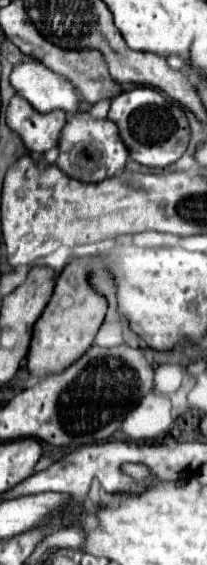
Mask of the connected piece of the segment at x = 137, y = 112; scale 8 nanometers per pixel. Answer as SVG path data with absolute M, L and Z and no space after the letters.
M135 87L113 97L109 119L119 127L119 135L129 149L131 159L151 169L165 169L175 163L187 151L191 139L189 121L183 107L151 87Z

